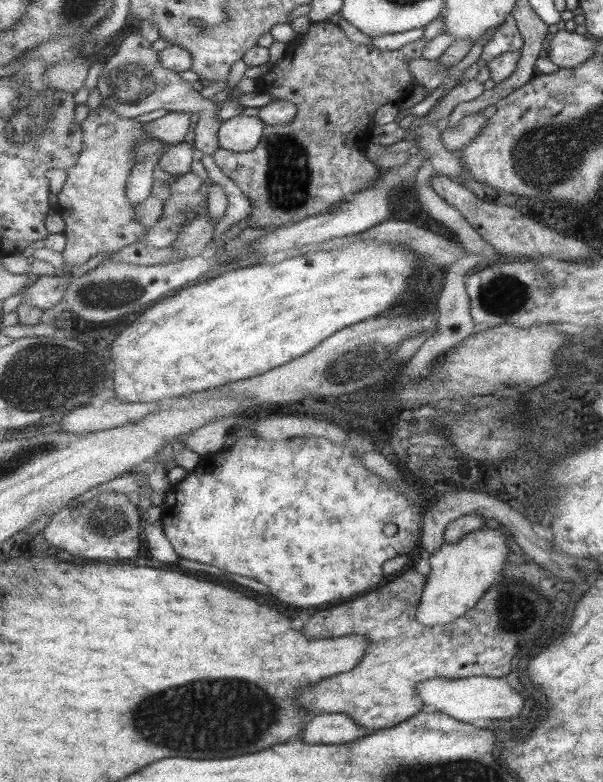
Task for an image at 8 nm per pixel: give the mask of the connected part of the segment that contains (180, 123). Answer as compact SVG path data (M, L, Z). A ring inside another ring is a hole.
M168 112L166 115L147 122L144 126L146 137L162 140L164 143L178 145L187 138L191 132L190 113Z

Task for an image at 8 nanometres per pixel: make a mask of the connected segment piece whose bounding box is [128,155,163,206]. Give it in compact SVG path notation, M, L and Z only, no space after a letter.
M153 155L143 163L139 163L133 168L130 176L130 187L128 195L134 206L139 202L140 205L145 203L145 200L152 196L154 189L153 172L157 169L163 155Z

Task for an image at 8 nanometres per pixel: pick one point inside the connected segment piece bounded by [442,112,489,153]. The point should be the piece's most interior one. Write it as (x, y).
(456, 138)

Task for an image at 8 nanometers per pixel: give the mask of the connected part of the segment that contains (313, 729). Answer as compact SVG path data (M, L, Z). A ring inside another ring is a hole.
M320 714L309 718L300 740L311 744L336 745L367 736L349 714Z

